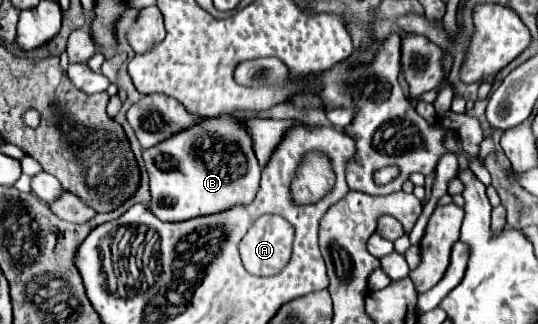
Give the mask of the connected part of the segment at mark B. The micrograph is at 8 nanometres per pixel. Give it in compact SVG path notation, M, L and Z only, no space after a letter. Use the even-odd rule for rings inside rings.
M216 116L208 122L144 150L150 174L150 210L164 222L182 222L218 214L254 200L260 186L260 166L236 116Z

